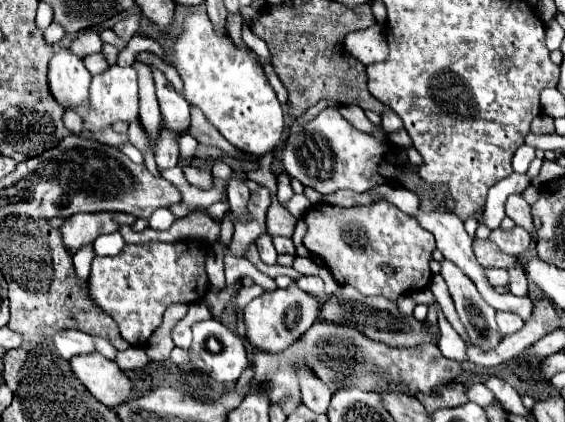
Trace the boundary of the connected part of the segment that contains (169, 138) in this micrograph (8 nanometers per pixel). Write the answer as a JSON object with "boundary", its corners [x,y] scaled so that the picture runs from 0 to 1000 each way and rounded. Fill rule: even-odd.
{"boundary":[[[288,301],[285,325],[278,329],[278,348],[274,348],[274,382],[278,382],[281,400],[310,396],[313,372],[317,372],[317,348],[310,334],[310,315],[303,315],[299,306]]]}

